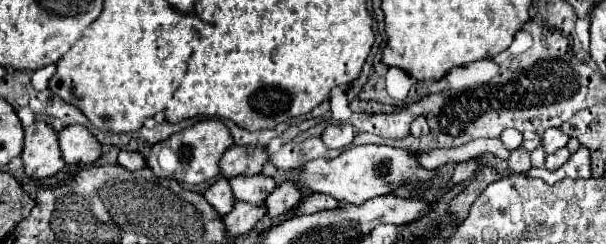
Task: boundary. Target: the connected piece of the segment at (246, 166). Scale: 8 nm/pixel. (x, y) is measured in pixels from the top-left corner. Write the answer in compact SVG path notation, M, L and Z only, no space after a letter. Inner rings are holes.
M231 146L219 160L221 176L231 180L235 176L255 176L267 162L263 146Z

